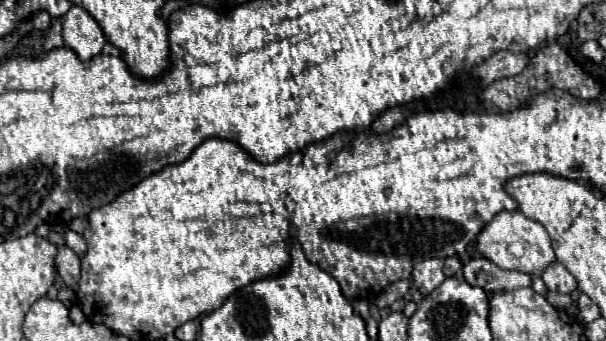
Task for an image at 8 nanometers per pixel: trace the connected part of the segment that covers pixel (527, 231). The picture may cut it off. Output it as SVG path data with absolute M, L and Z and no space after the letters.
M500 211L478 235L476 249L500 269L512 269L528 275L540 275L550 263L556 261L556 253L550 245L550 235L546 229L520 211Z

